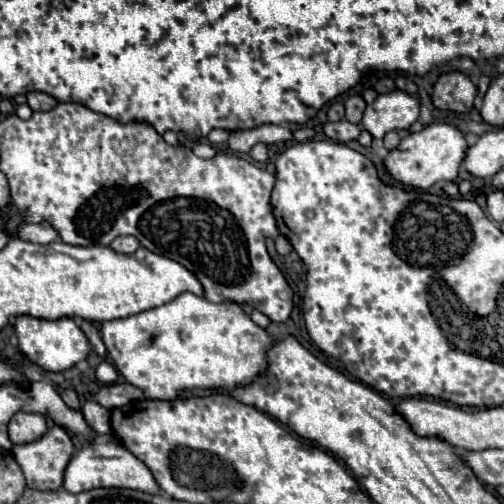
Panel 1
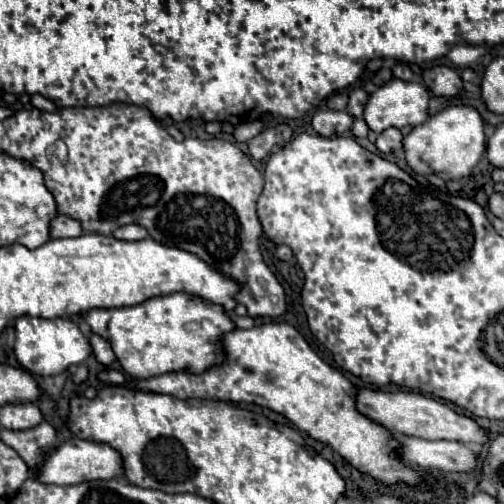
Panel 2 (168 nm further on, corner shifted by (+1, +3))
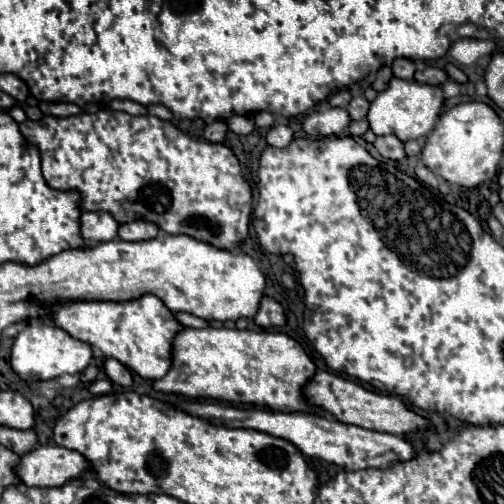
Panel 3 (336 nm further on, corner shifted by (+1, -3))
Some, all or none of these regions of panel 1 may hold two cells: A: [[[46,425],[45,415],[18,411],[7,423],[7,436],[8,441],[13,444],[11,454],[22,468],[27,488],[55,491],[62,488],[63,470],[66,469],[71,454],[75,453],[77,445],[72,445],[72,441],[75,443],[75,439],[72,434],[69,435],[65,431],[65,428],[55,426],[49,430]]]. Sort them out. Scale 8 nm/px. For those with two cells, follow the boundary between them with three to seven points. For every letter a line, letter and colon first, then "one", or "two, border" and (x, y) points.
A: two, border (48, 430), (34, 440), (26, 441), (22, 444), (13, 444)

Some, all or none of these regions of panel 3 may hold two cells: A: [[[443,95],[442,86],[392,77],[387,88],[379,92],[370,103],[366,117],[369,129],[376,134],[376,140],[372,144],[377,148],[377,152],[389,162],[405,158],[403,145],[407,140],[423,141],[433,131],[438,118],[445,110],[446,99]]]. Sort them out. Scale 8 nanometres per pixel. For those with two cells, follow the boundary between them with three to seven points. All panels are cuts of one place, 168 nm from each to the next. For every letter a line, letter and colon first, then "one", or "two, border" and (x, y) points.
A: two, border (376, 136), (393, 134), (404, 142)

